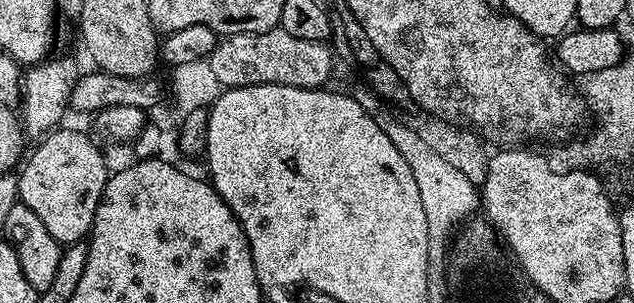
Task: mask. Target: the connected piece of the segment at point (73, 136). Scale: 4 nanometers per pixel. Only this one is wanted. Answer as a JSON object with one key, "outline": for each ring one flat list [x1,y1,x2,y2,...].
{"outline":[[57,128,46,133,38,141,42,142,30,154,28,151,17,174,17,192,19,201,27,204,27,208,31,208,35,216,39,216,39,221,46,226,47,232,51,232,51,236,55,236,55,240,63,244,72,244,88,239,93,228,97,206,101,202,111,171,105,165,102,147,97,147,98,143,92,137,89,139,81,130,61,129]]}

